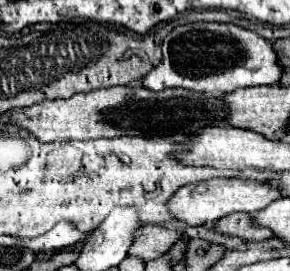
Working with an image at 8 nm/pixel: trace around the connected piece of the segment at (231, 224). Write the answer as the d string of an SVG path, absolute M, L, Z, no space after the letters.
M232 213L232 215L216 221L214 231L222 233L222 235L236 235L246 241L262 241L262 239L272 237L270 229L250 225L250 221L248 221L250 217L252 215L248 215L248 213Z

